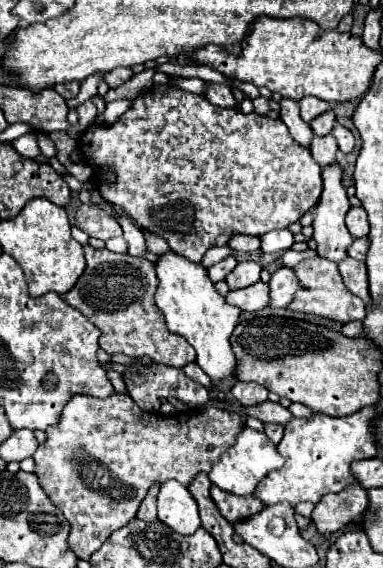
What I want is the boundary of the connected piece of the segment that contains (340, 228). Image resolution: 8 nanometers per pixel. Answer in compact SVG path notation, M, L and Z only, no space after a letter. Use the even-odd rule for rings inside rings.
M338 165L324 167L322 169L322 181L324 181L324 189L322 189L322 195L320 195L320 203L312 209L312 215L314 215L314 221L312 221L314 235L312 235L312 239L318 245L316 253L320 257L338 263L338 261L348 257L348 247L354 241L350 231L346 231L346 223L344 223L344 215L350 209L350 203L348 203L346 189L342 187L342 169Z

